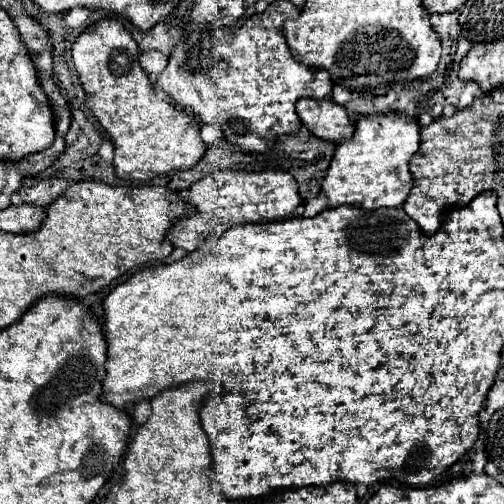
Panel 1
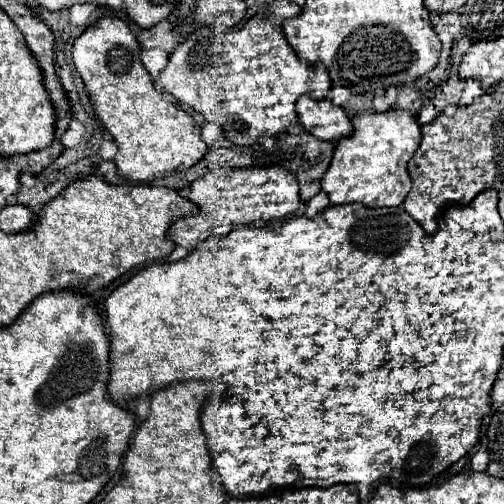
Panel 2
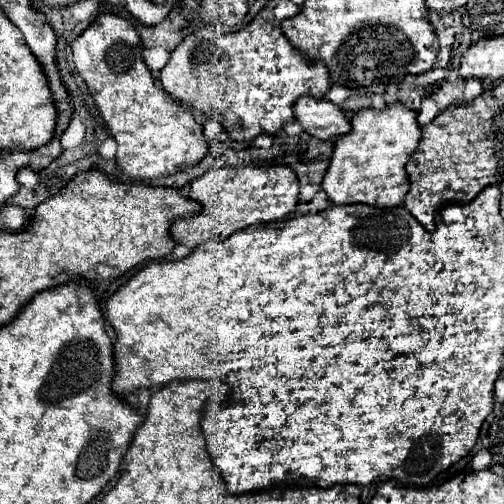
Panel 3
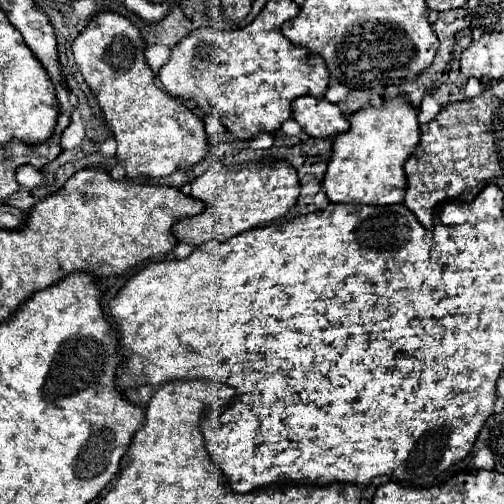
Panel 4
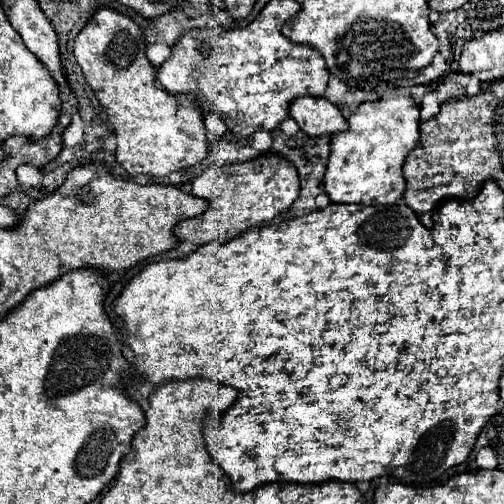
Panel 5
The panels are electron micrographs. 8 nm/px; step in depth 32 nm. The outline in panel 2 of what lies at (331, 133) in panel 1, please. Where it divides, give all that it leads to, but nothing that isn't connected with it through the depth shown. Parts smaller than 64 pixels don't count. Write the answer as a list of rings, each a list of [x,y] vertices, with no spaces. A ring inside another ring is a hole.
[[[302,96],[296,102],[296,114],[304,130],[320,140],[336,142],[340,138],[352,136],[354,132],[346,112],[340,106],[334,106],[328,98],[314,100],[314,98]]]

